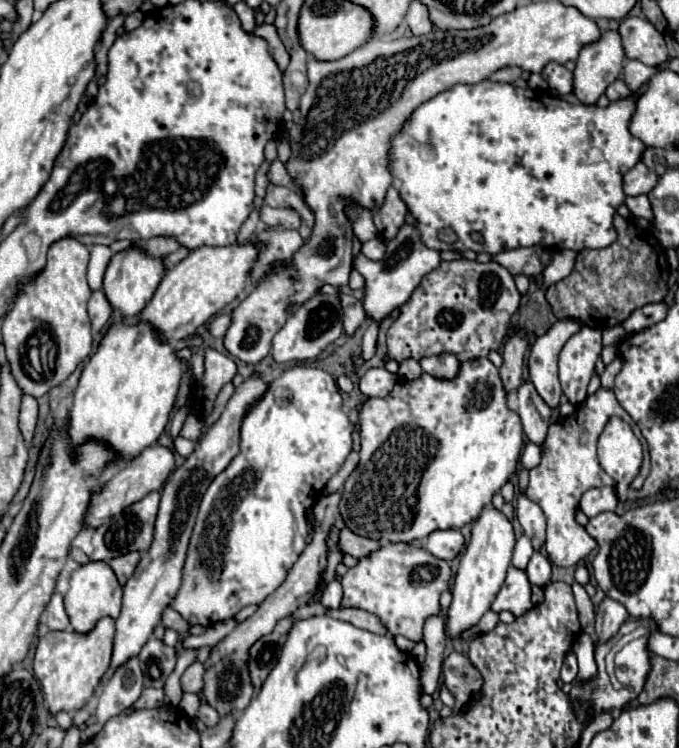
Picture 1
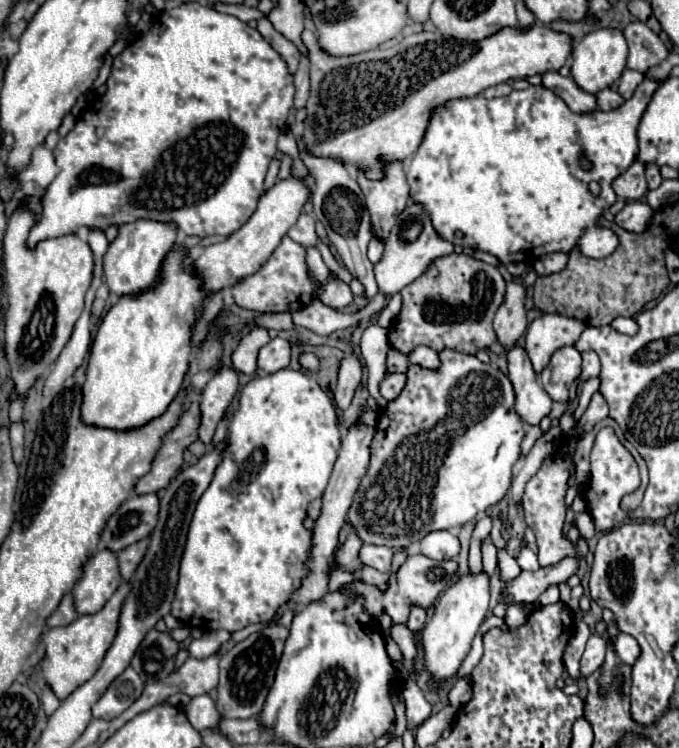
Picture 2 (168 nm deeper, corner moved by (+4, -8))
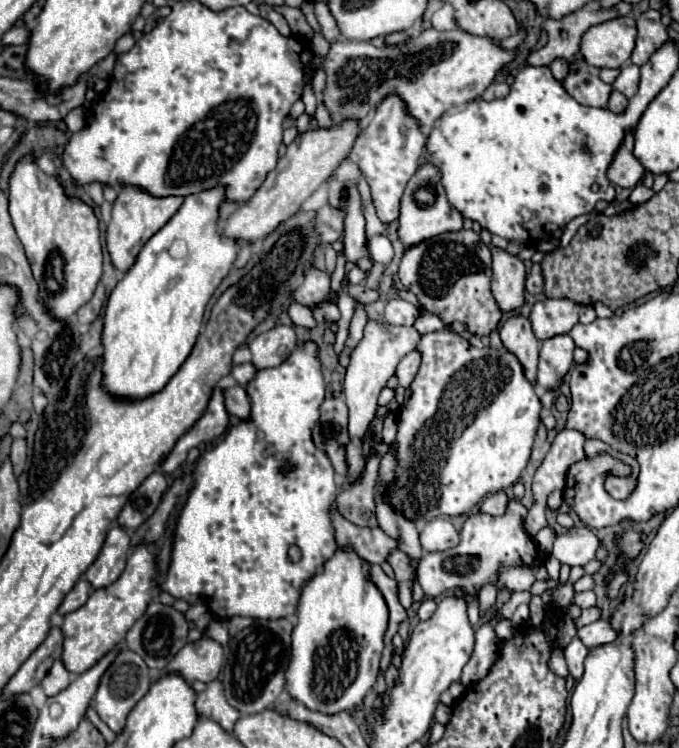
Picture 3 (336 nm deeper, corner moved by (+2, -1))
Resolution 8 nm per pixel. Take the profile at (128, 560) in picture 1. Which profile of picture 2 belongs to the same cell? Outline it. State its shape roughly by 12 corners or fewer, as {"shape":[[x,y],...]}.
{"shape":[[150,537],[118,553],[124,581],[130,581],[140,565]]}

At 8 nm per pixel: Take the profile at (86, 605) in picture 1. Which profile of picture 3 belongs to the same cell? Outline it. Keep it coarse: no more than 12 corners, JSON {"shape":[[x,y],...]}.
{"shape":[[120,526],[108,532],[98,558],[84,572],[94,590],[122,574],[130,536]]}

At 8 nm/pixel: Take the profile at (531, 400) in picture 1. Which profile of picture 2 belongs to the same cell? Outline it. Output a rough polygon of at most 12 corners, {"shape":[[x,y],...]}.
{"shape":[[524,347],[506,351],[516,411],[538,425],[552,399]]}

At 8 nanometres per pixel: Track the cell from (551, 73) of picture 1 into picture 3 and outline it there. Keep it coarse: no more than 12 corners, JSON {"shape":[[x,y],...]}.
{"shape":[[572,72],[564,90],[582,106],[606,108],[612,86],[590,72]]}

